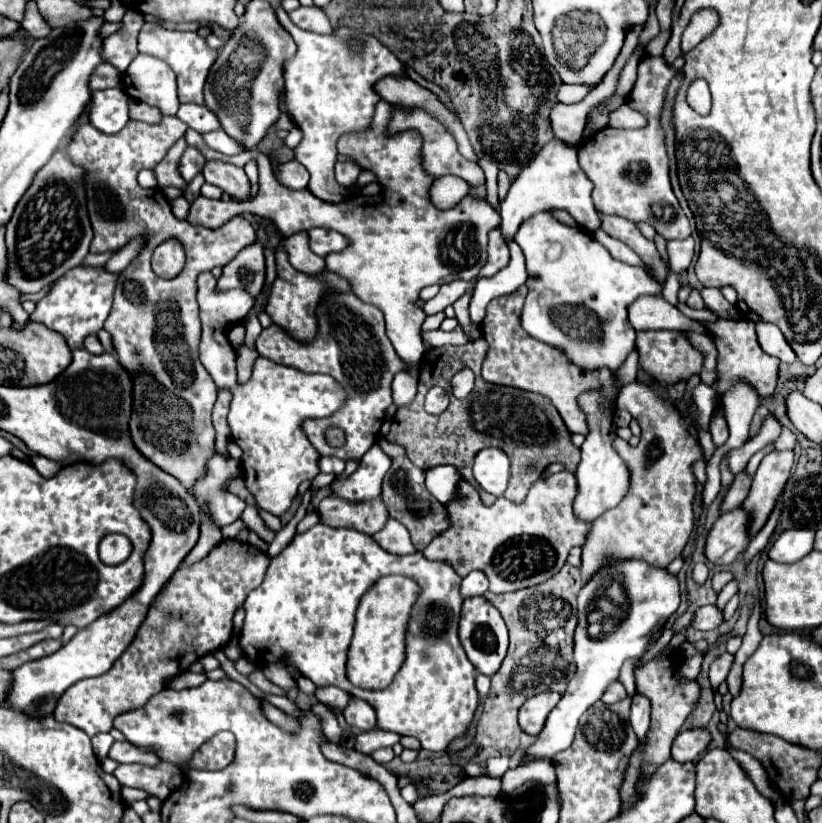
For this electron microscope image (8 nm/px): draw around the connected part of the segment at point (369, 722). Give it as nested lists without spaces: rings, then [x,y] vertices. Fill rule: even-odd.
[[[351,697],[351,701],[347,703],[347,707],[343,709],[343,715],[347,719],[347,723],[363,723],[366,725],[366,731],[372,730],[375,727],[375,709],[363,701],[363,699],[355,699]]]

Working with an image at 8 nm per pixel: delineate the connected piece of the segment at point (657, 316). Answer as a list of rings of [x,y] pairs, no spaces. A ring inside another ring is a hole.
[[[641,295],[633,305],[629,305],[629,321],[634,329],[671,329],[671,331],[687,331],[693,329],[697,333],[707,333],[707,329],[699,321],[691,321],[677,307],[667,303],[663,297],[653,299],[653,295]]]

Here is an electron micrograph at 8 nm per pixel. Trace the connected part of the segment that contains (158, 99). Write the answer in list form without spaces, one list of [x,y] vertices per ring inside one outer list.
[[[137,55],[123,77],[123,89],[129,97],[137,97],[139,101],[161,109],[163,115],[177,113],[177,81],[173,69],[169,69],[165,61],[149,55]]]

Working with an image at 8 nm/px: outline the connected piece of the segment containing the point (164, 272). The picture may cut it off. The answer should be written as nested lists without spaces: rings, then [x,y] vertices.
[[[163,241],[153,253],[153,271],[159,277],[175,277],[183,269],[183,249],[179,241]]]

